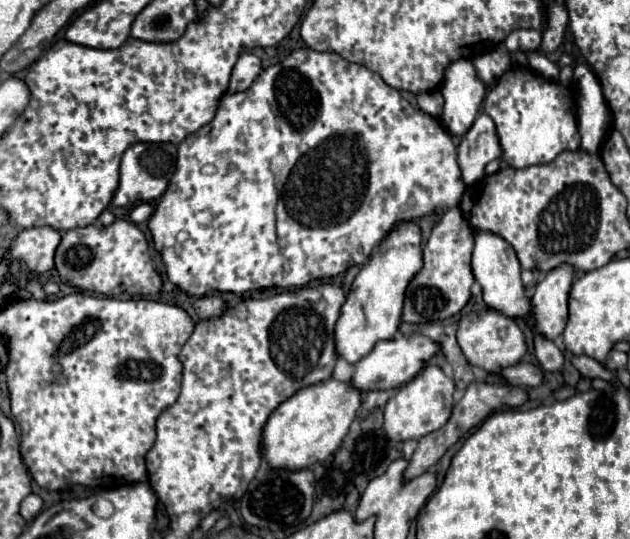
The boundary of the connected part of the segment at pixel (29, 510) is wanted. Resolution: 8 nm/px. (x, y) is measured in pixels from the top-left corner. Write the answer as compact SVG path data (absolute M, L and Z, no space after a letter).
M31 493L31 495L27 495L27 497L23 499L23 503L21 503L21 517L23 517L25 521L31 521L31 519L37 517L37 513L41 511L41 507L43 507L41 497L35 495L35 493Z

